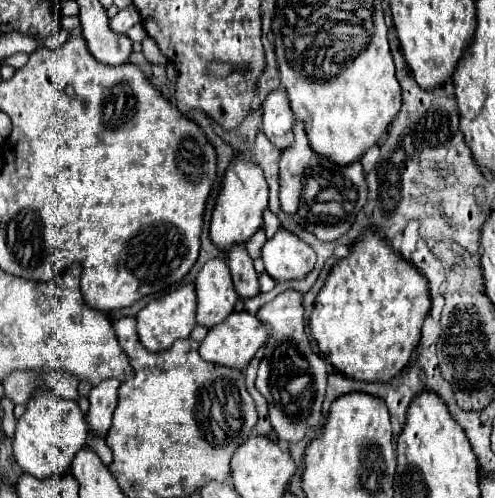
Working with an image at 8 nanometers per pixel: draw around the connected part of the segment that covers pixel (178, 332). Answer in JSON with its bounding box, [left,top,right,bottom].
[137,284,197,352]

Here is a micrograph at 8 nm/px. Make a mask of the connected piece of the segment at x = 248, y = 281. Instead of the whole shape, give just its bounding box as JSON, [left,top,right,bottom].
[227,244,259,298]

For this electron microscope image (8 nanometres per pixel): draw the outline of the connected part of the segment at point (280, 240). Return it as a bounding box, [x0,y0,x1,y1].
[261,228,315,280]

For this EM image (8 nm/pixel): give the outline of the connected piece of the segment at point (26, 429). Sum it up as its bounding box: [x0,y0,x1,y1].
[13,390,87,480]

